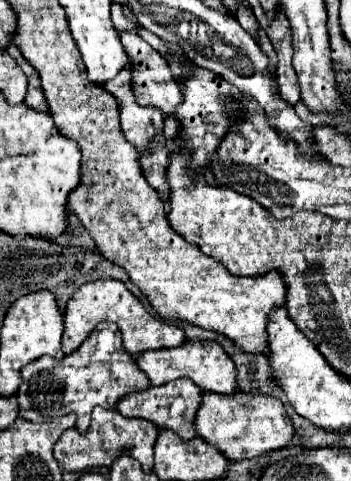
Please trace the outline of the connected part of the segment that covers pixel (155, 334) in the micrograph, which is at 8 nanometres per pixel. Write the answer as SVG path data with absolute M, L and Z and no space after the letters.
M111 278L93 280L93 282L83 284L83 288L79 288L67 302L63 318L65 318L63 320L65 332L63 332L61 348L65 354L77 350L99 322L115 322L119 326L119 330L123 334L123 348L131 356L151 350L151 348L153 350L155 348L173 348L173 346L179 346L185 342L185 334L181 328L151 316L147 312L147 308L141 304L141 300L137 296L133 296L121 280L111 280Z

